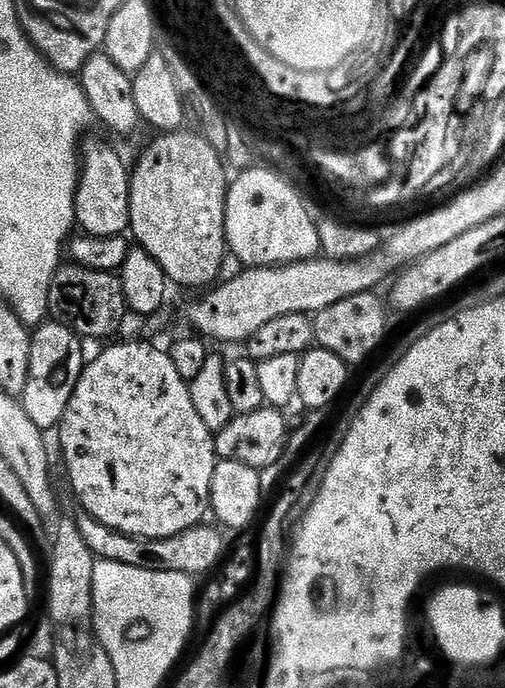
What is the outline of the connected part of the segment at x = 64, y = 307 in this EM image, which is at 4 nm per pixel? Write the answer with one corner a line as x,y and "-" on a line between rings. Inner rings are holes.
65,263
50,282
48,311
53,321
68,325
77,336
108,336
128,312
128,303
119,275
82,268
79,264

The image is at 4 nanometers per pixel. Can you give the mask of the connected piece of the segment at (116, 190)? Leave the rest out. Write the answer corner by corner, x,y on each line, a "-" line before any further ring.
85,139
82,144
82,159
80,161
80,181
76,187
76,222
77,227
88,236
92,237
114,237
121,236
129,229
129,214
130,214
130,186
132,185
132,178
130,175
129,165
124,165
124,160
107,144
104,140
88,140

